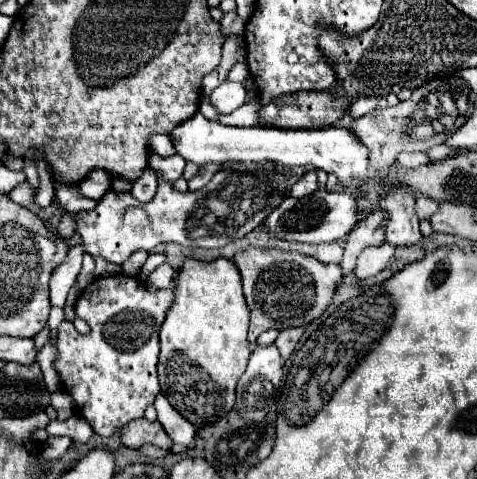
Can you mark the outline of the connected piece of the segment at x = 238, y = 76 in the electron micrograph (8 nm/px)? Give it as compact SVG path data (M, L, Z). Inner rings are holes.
M238 61L238 65L234 65L228 73L228 81L238 81L238 83L246 83L250 77L248 73L248 65L246 61Z

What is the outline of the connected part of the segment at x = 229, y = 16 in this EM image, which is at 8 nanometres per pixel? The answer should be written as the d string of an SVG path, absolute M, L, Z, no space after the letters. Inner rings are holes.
M226 13L220 21L220 27L222 27L224 39L228 39L230 35L242 35L244 33L244 19L238 13Z

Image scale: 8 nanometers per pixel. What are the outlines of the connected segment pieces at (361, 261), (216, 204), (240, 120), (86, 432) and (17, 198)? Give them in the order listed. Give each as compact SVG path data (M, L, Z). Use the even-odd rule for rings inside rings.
M382 243L382 245L376 245L376 247L366 247L356 261L354 275L358 279L368 279L368 277L376 275L378 271L382 271L392 257L394 257L394 247L390 243Z
M272 161L262 163L226 163L222 171L200 191L180 193L155 171L158 189L154 201L146 205L130 193L110 189L92 211L76 213L76 227L82 247L90 255L98 255L110 263L122 265L134 251L152 251L154 247L174 241L184 247L224 247L226 243L244 237L260 225L288 195L288 179Z
M260 101L244 103L238 111L230 113L230 115L220 115L218 123L222 123L222 125L258 125L258 121L256 121L258 107L260 107Z
M72 415L66 421L50 421L46 431L49 436L70 437L74 443L86 443L94 433L82 415Z
M28 181L16 185L16 187L8 193L8 197L10 197L14 203L22 205L22 207L30 207L30 209L36 207L36 205L34 205L34 201L36 201L36 189L34 189Z

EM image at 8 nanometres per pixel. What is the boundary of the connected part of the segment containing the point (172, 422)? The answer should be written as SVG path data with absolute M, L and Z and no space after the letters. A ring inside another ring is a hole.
M158 395L154 399L154 409L158 411L158 421L162 423L162 427L166 429L166 433L170 435L170 439L176 443L176 445L182 445L182 447L190 447L192 441L194 441L194 435L196 435L196 427L186 421L168 401L164 395Z

